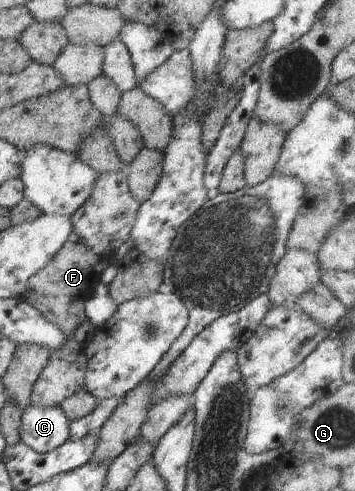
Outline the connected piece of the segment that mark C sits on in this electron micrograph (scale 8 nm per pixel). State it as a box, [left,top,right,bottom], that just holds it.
[20,405,71,453]

